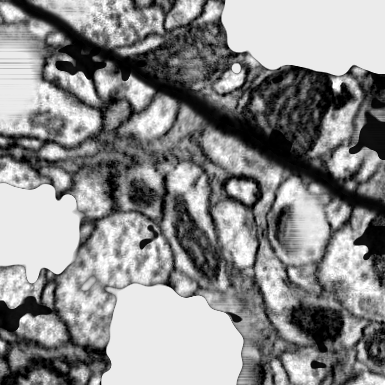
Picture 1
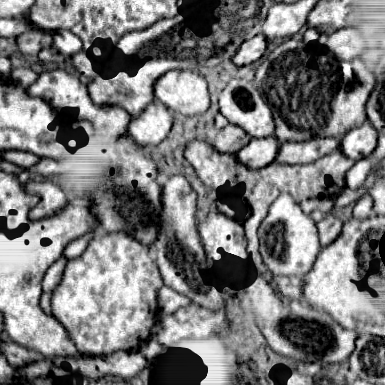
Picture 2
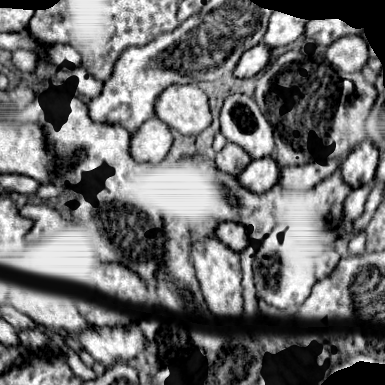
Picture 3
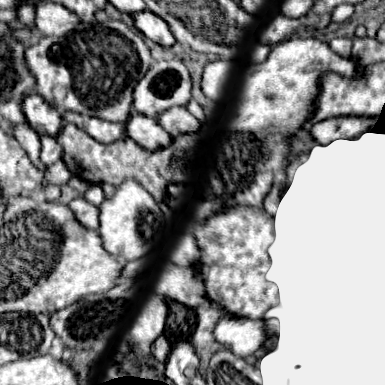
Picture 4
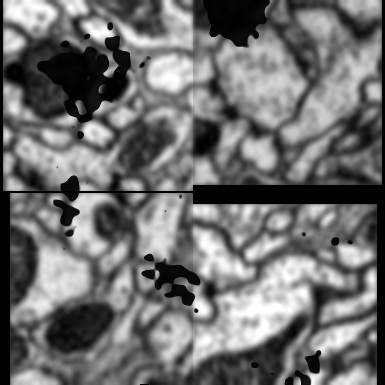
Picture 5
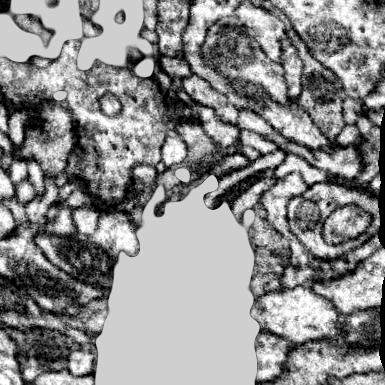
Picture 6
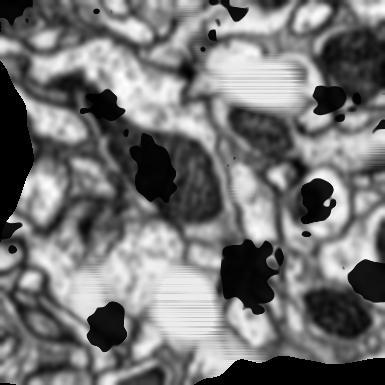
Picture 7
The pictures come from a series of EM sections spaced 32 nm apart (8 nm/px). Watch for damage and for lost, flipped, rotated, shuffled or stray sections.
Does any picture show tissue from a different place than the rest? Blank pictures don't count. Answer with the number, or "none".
6

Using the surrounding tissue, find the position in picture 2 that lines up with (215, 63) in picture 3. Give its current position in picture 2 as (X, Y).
(217, 49)

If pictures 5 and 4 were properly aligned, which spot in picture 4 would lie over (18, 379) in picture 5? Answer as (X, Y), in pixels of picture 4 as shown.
(32, 364)

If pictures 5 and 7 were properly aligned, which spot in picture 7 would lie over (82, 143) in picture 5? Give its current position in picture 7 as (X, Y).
(326, 129)

